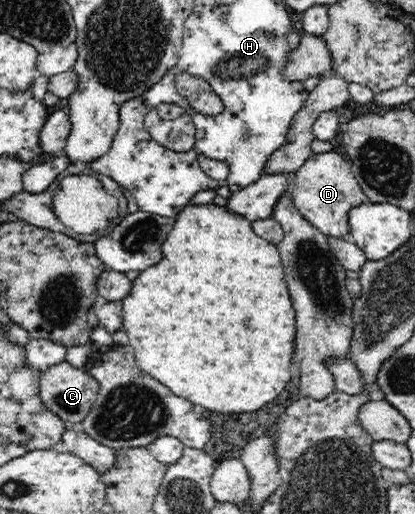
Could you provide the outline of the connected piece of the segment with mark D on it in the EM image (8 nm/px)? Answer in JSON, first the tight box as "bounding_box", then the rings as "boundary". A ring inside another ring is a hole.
{"bounding_box":[289,151,367,239],"boundary":[[[335,151],[311,154],[305,164],[295,173],[295,185],[289,194],[301,215],[321,234],[327,237],[345,239],[350,237],[349,210],[367,196],[352,173],[350,161]]]}

